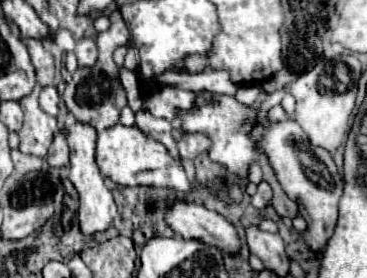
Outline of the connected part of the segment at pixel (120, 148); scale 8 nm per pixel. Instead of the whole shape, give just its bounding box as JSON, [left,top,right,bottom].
[96,124,190,194]

